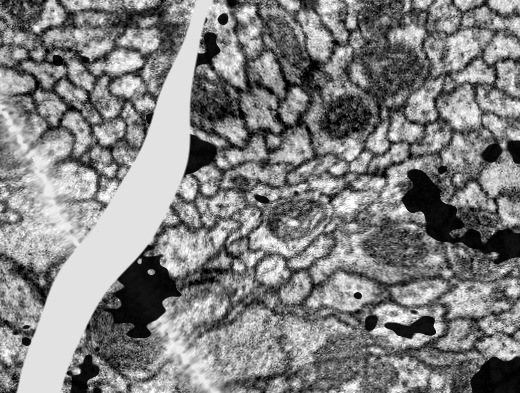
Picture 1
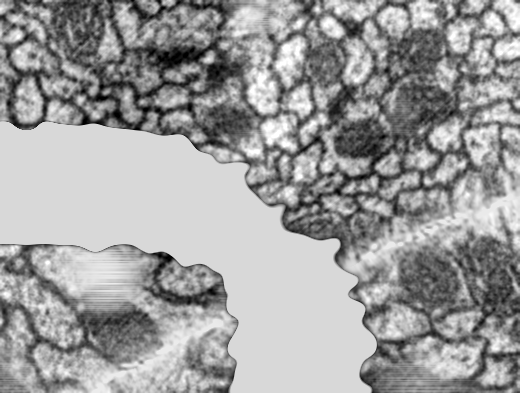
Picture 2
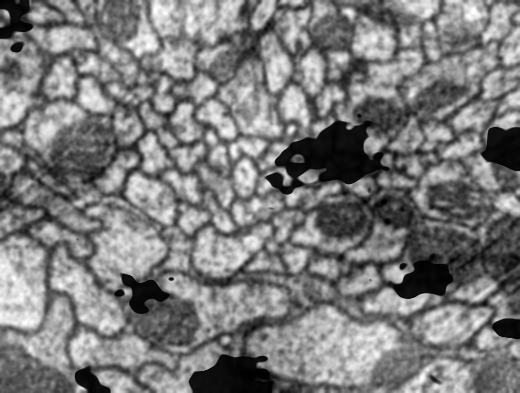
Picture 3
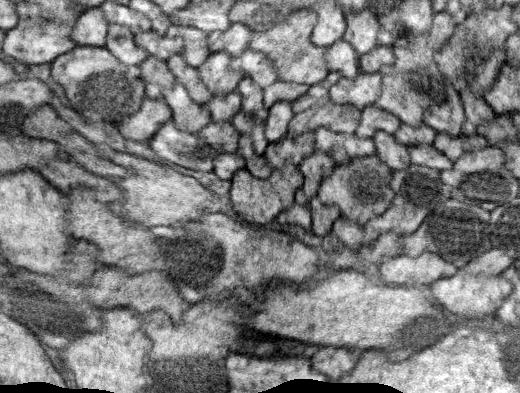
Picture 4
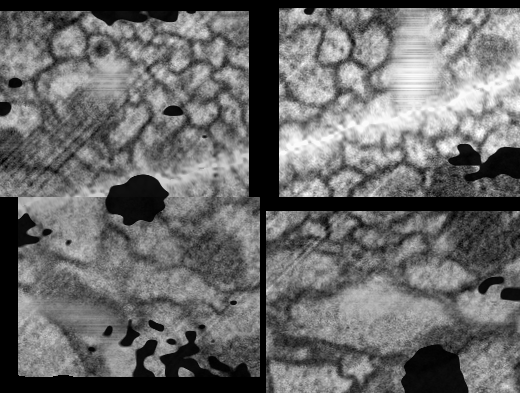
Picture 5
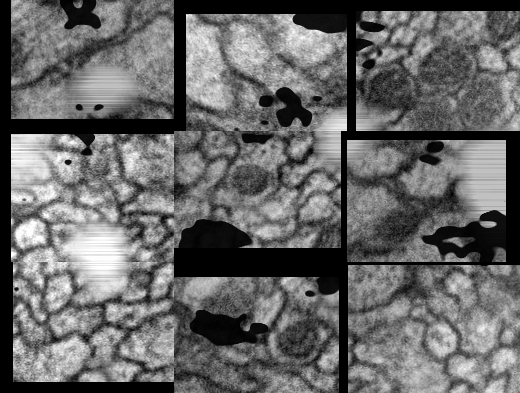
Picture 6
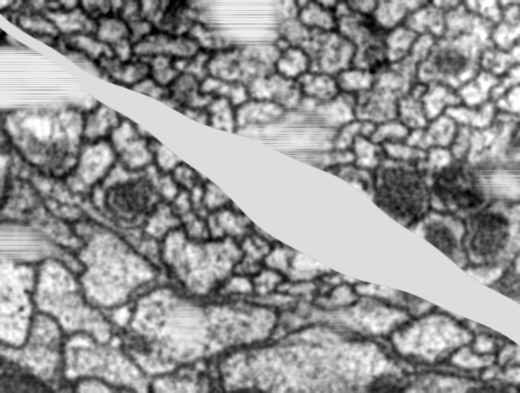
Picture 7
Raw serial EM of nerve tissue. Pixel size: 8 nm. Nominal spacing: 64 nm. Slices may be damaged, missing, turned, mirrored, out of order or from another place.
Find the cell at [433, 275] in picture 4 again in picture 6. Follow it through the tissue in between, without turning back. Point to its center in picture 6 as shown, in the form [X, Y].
[370, 161]

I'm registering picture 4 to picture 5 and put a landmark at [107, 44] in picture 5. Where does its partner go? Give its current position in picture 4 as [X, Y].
[126, 34]

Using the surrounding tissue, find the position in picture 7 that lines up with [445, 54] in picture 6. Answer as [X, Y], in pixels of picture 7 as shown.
[461, 173]

